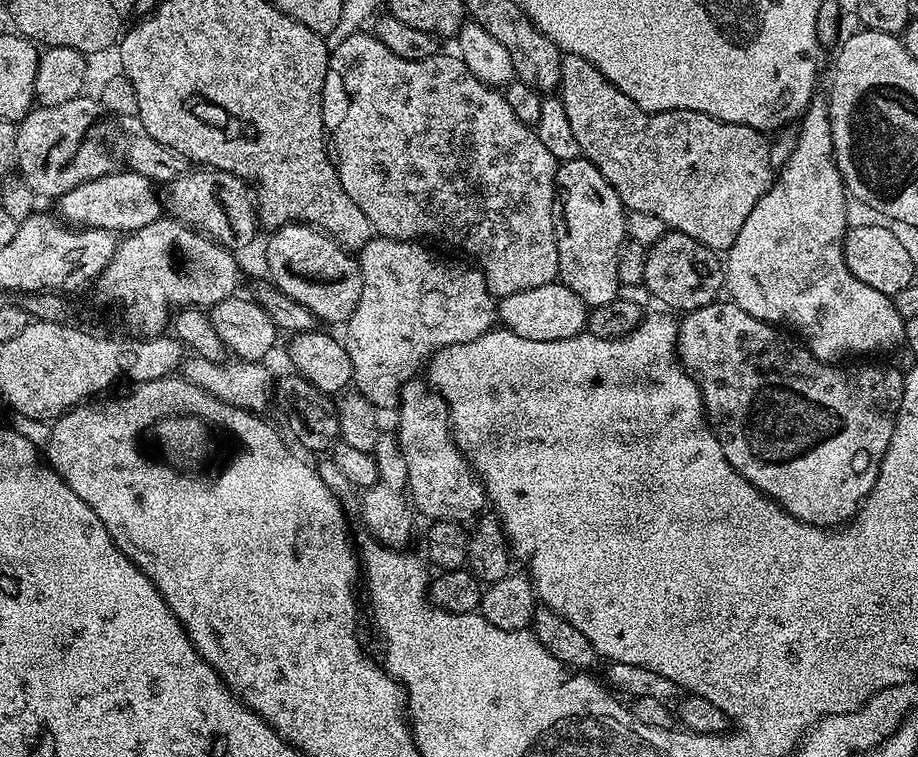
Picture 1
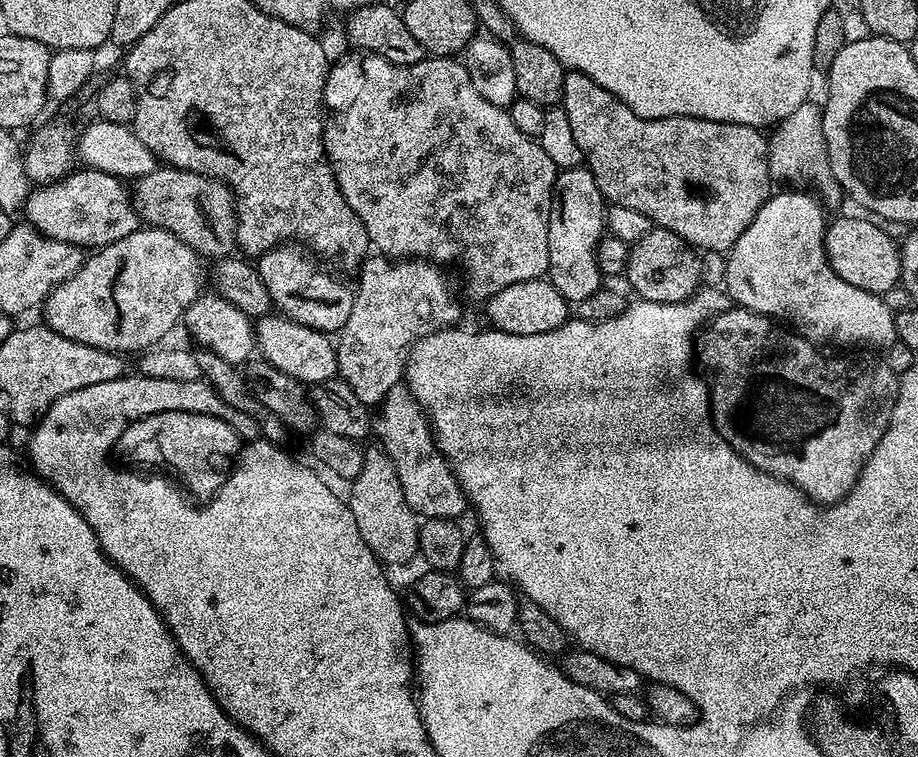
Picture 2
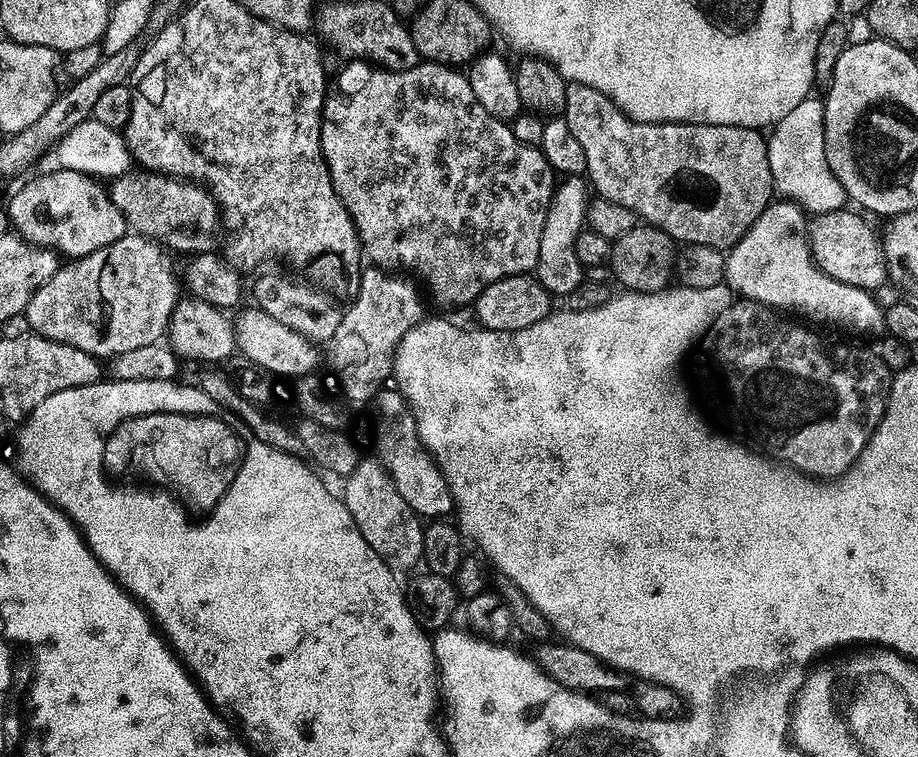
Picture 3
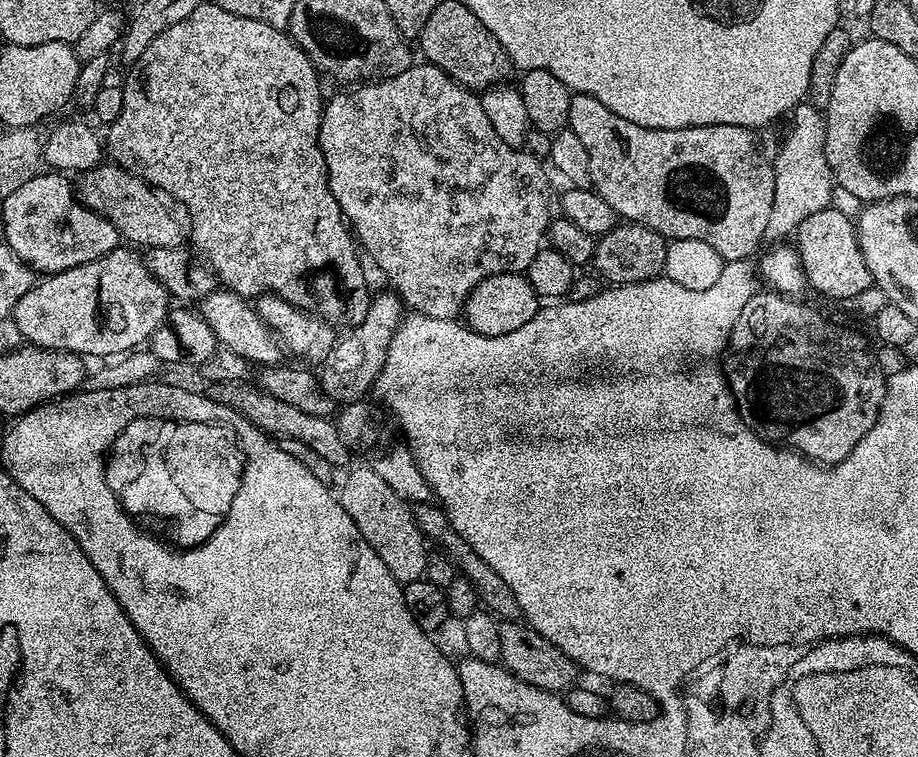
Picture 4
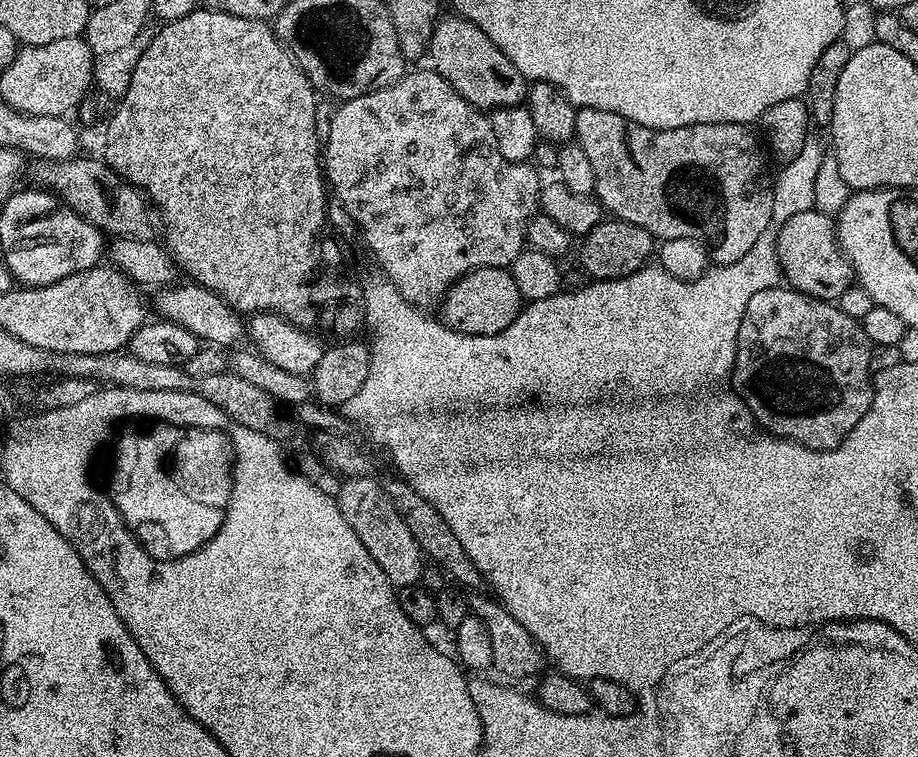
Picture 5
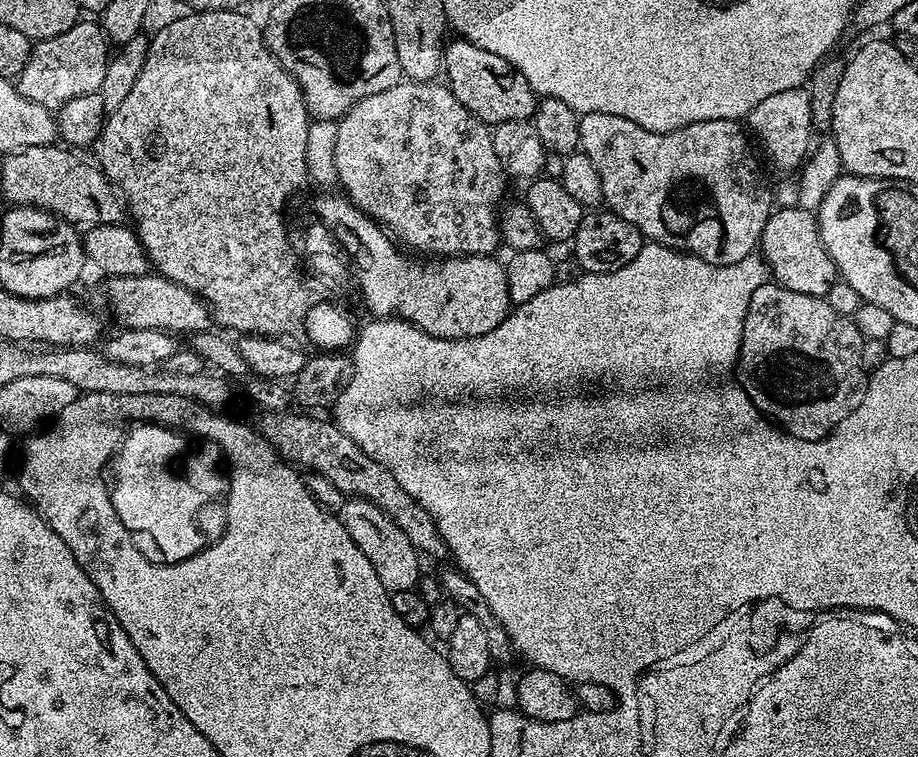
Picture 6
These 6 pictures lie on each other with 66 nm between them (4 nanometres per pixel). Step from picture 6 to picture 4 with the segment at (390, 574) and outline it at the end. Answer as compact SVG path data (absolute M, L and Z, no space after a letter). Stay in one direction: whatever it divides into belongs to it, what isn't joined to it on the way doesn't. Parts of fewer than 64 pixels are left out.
M359 467L354 469L345 478L344 485L338 488L340 504L346 510L346 514L350 514L350 518L354 518L354 526L358 526L362 538L366 538L366 542L370 542L374 554L378 554L378 558L382 558L382 562L386 562L386 570L390 570L390 574L394 574L394 578L400 581L401 585L421 579L425 575L424 567L428 564L427 550L429 551L429 549L426 547L424 535L418 530L409 501L402 499L394 490L390 490L390 486L386 486L385 480L379 474L374 474L372 468Z

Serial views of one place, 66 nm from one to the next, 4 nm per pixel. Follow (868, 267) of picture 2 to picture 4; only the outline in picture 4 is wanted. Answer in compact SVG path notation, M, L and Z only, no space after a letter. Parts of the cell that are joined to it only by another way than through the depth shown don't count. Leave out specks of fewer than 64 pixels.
M829 206L806 218L795 230L794 247L800 256L800 265L809 289L813 288L832 300L850 302L862 294L862 290L873 287L866 258L862 258L853 217L848 217L842 209Z

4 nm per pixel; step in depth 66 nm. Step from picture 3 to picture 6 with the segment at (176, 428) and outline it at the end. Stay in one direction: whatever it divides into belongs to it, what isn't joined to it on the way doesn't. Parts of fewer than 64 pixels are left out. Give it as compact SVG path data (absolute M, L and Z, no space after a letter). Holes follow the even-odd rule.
M140 422L123 433L114 456L116 485L113 483L110 488L114 510L129 532L141 532L152 539L153 546L160 551L159 559L165 564L188 560L216 543L228 527L227 503L215 500L216 492L208 485L211 480L225 479L222 453L215 444L207 442L191 448L188 440L179 431ZM188 480L201 480L204 484L195 488Z

